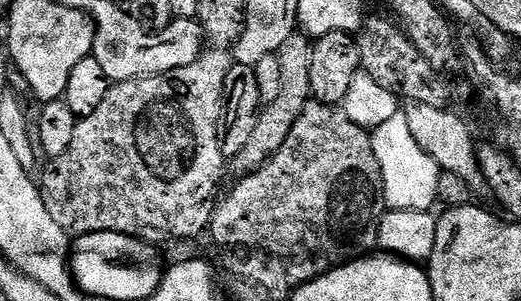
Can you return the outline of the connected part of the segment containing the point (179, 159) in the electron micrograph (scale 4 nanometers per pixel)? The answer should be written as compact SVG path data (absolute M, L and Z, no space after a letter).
M199 63L189 65L183 69L173 69L165 74L164 82L170 88L170 98L158 97L159 78L137 77L131 81L120 81L111 84L110 90L104 95L104 103L92 111L92 115L79 120L76 131L72 134L72 143L64 155L47 160L46 170L40 177L40 188L44 207L48 207L48 215L59 225L67 235L75 238L89 233L119 233L136 238L137 241L159 243L158 241L186 241L189 237L198 237L205 234L210 228L210 218L214 216L216 202L219 200L218 188L222 185L222 168L227 168L227 158L222 156L222 147L218 136L218 127L222 123L222 96L224 95L224 79L226 69L213 69L210 65Z

